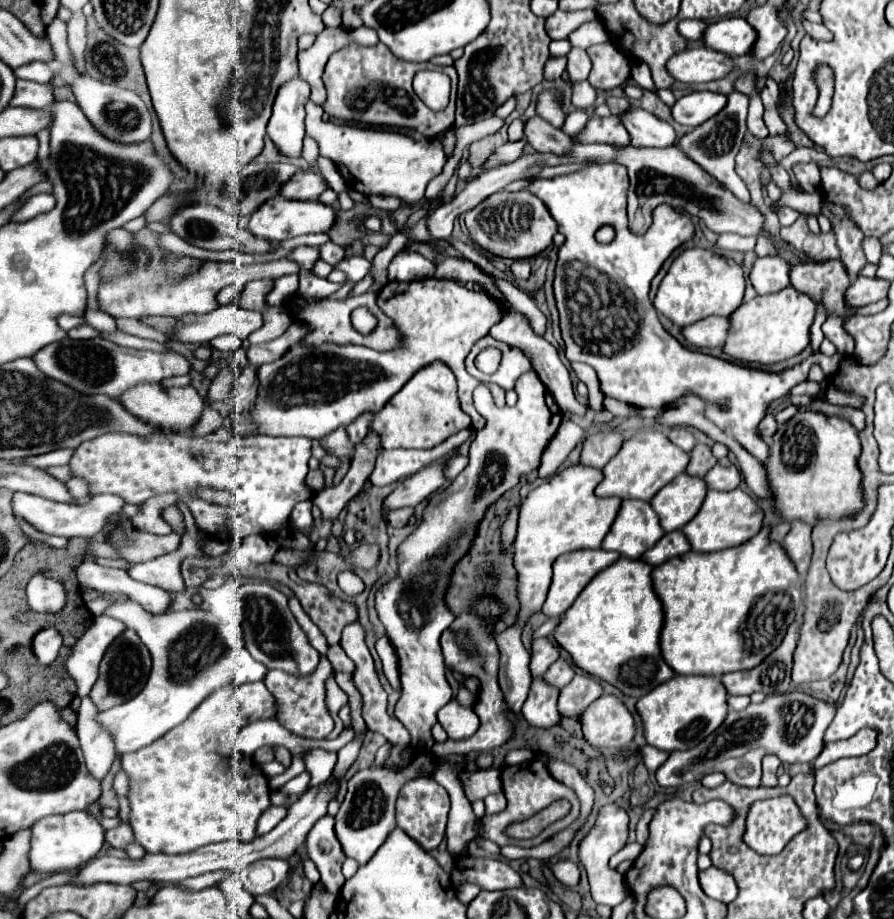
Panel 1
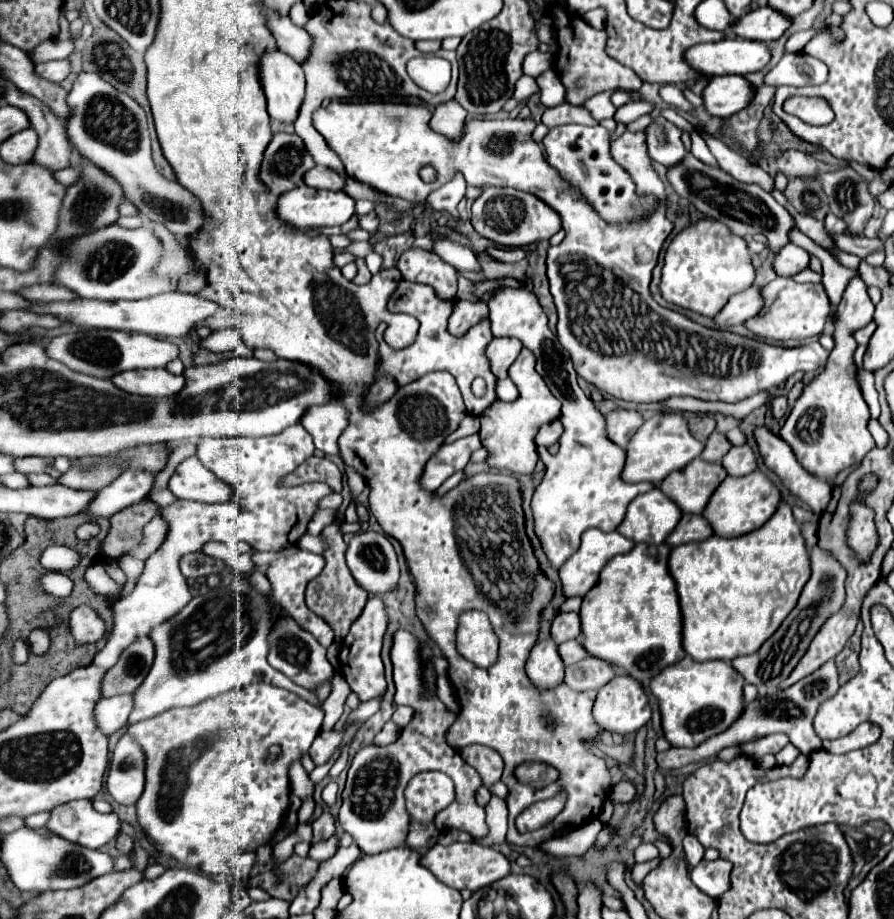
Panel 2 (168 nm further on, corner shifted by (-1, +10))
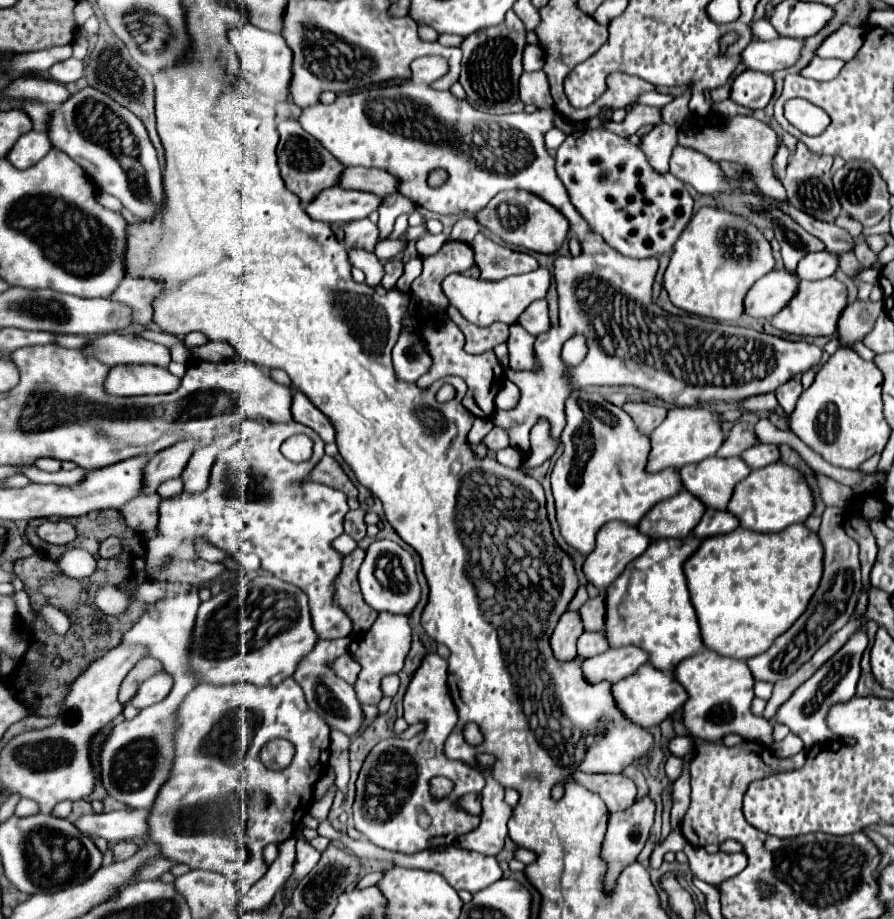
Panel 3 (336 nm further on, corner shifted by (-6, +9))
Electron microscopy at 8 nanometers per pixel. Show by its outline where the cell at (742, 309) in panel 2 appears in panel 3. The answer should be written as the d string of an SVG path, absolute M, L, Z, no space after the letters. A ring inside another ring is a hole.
M774 269L764 275L746 295L746 315L770 319L776 311L784 309L788 301L798 293L800 277L796 271Z

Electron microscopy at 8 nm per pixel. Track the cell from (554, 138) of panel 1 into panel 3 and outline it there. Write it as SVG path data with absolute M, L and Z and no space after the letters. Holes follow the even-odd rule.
M580 129L568 135L566 141L556 151L556 173L564 183L572 205L586 219L590 231L598 233L612 249L616 249L626 257L660 259L662 255L672 253L674 243L678 241L678 237L682 235L684 227L692 217L694 199L688 193L686 185L680 179L676 179L670 171L656 173L650 167L640 147L632 145L628 139L618 137L608 129L596 129L596 131Z

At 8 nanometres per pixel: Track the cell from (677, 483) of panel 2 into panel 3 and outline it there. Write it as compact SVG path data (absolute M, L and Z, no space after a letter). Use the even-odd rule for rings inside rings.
M708 457L700 463L684 465L680 477L684 489L698 497L704 505L726 509L736 483L748 477L752 469L740 457Z

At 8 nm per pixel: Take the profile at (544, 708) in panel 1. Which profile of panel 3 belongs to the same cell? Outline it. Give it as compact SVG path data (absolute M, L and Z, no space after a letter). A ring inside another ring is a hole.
M566 611L552 637L550 637L550 645L552 645L552 651L554 655L560 659L560 661L568 661L568 659L574 659L576 655L576 641L578 637L584 633L584 625L582 625L582 619L580 619L580 613L578 611Z

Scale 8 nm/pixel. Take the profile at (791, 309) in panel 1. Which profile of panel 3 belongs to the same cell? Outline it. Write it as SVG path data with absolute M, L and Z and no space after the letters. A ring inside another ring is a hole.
M834 277L822 279L822 281L802 281L800 283L800 291L796 295L796 299L792 299L792 303L788 303L788 307L784 307L778 315L774 315L770 319L770 323L786 333L792 335L834 335L838 329L838 319L842 315L842 311L848 305L848 289L844 283L836 281Z

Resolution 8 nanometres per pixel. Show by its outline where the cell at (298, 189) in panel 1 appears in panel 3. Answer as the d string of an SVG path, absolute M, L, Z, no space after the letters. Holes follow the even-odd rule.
M348 167L344 171L344 179L338 183L340 187L350 187L358 191L368 191L376 195L392 195L398 193L398 179L382 169L366 169L366 167Z

